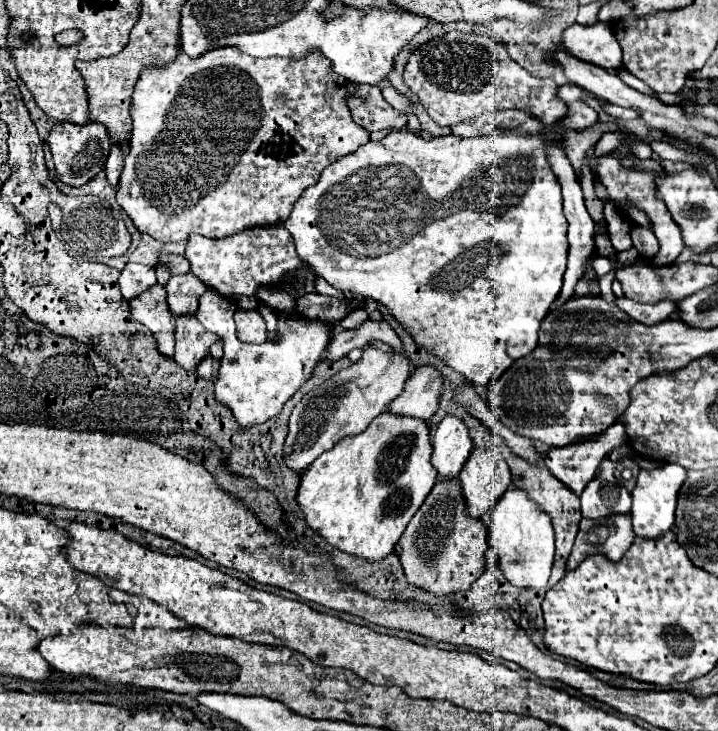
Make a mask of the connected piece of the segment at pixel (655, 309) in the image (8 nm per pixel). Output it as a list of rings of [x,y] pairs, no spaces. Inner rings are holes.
[[[622,296],[622,298],[616,298],[616,306],[646,326],[658,324],[658,322],[670,318],[672,312],[676,312],[676,302],[670,302],[670,300],[660,300],[656,304],[640,304],[640,302],[634,302],[634,300]]]

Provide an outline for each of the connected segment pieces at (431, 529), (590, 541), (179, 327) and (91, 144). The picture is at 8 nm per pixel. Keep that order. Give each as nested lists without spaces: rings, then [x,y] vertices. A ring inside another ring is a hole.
[[[452,480],[450,484],[438,482],[398,542],[400,564],[406,580],[412,586],[432,592],[434,596],[470,590],[486,566],[486,528],[488,526],[484,520],[466,520],[466,508],[462,504],[462,492],[458,492],[458,480]]]
[[[608,516],[606,520],[582,518],[566,570],[574,570],[582,560],[586,560],[586,556],[594,554],[618,562],[632,542],[634,532],[630,532],[630,516]]]
[[[176,320],[176,354],[174,360],[178,360],[178,366],[184,370],[196,370],[196,366],[206,358],[208,348],[222,340],[218,334],[210,334],[208,330],[194,320]]]
[[[54,124],[50,136],[48,136],[48,146],[52,152],[52,160],[56,164],[56,178],[72,188],[80,188],[88,184],[106,164],[108,154],[110,154],[110,138],[106,136],[106,128],[102,124]]]

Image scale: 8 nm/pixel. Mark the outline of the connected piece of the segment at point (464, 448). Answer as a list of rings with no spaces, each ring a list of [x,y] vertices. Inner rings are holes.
[[[446,416],[434,432],[432,466],[442,480],[452,480],[472,452],[472,440],[462,420]]]

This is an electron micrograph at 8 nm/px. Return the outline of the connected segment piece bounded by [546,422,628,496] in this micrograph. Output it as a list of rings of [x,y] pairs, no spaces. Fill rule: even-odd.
[[[616,422],[594,440],[586,440],[586,444],[550,448],[550,452],[546,454],[546,468],[554,478],[566,482],[566,488],[580,496],[586,484],[594,478],[594,472],[602,462],[604,454],[626,442],[628,436],[622,424]]]

